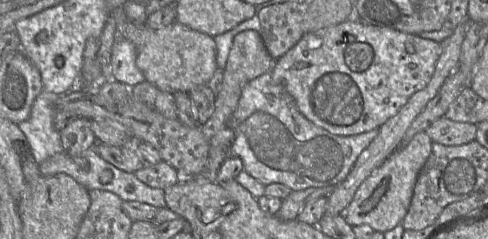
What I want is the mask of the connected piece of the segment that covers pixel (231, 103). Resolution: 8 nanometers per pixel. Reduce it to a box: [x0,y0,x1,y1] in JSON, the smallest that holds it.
[202,30,274,145]

